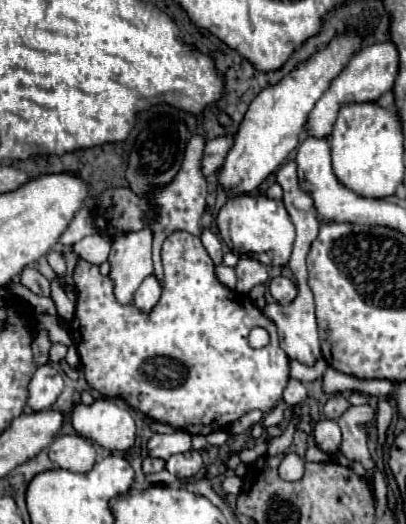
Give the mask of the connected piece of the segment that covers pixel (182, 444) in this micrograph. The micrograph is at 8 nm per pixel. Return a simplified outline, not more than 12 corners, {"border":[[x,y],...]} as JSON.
{"border":[[154,434],[148,440],[152,458],[168,460],[190,450],[190,434]]}

